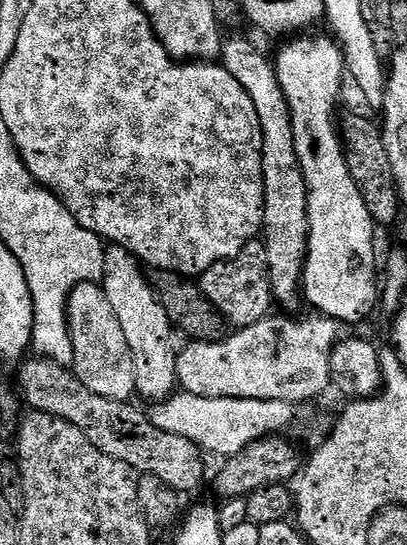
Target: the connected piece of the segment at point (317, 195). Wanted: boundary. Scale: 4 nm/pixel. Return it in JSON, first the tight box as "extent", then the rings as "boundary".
{"extent":[274,36,378,324],"boundary":[[[296,36],[280,50],[280,55],[275,55],[274,65],[278,84],[282,86],[282,92],[290,106],[290,116],[294,124],[294,149],[298,151],[298,164],[302,164],[302,176],[306,176],[306,192],[308,193],[308,215],[310,216],[310,232],[308,233],[308,255],[306,256],[306,268],[302,279],[302,298],[305,303],[313,306],[313,311],[319,312],[323,317],[335,318],[341,324],[347,322],[360,322],[375,306],[378,306],[378,262],[376,266],[376,233],[378,227],[372,221],[370,212],[366,208],[366,200],[362,200],[362,192],[358,192],[358,184],[354,184],[354,176],[350,176],[348,167],[348,156],[344,152],[341,131],[338,129],[338,114],[336,118],[336,97],[340,94],[340,85],[346,82],[346,71],[344,68],[344,53],[335,38],[308,38],[312,36]]]}

